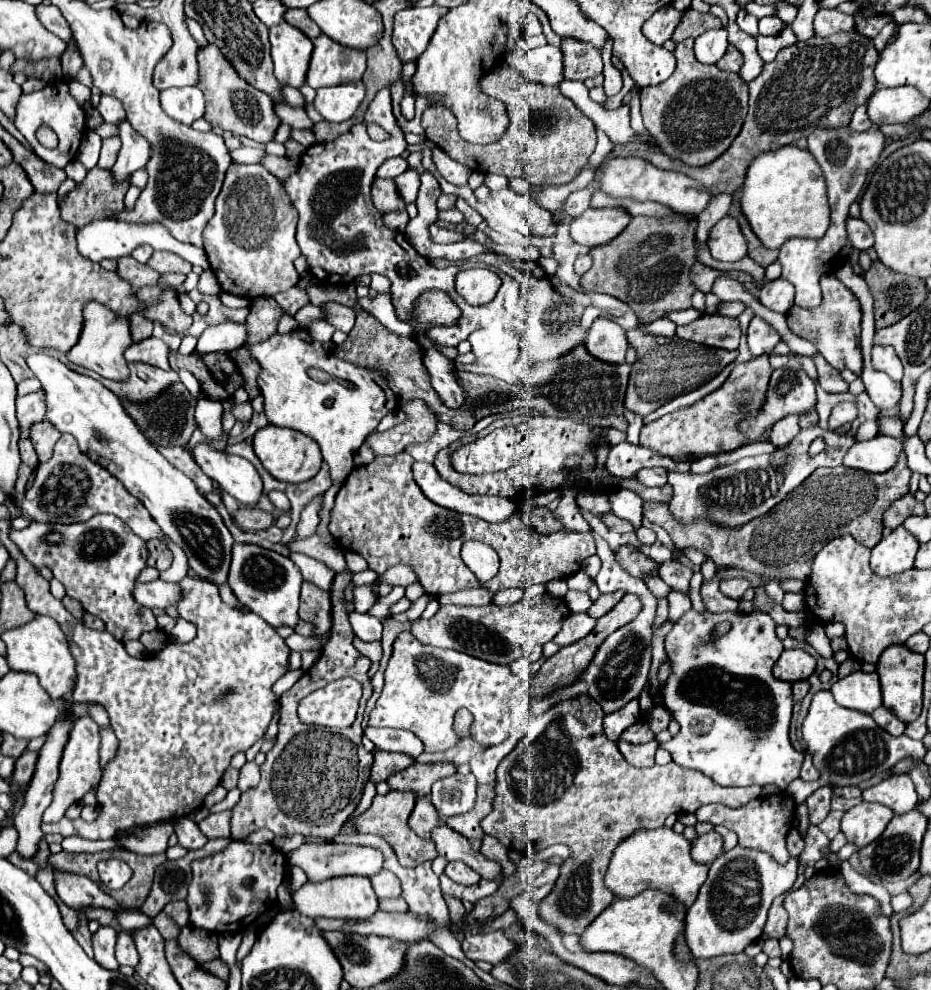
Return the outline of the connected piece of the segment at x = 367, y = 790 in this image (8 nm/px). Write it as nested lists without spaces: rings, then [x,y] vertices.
[[[369,780],[365,787],[358,807],[350,817],[357,819],[368,807],[370,807],[374,796],[376,795],[376,784]]]

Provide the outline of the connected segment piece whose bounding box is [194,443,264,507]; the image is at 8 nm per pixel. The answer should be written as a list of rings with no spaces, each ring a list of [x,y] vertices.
[[[208,443],[196,445],[194,459],[200,469],[220,485],[224,493],[232,495],[246,507],[258,505],[264,487],[256,467],[250,461],[226,451],[218,451]]]

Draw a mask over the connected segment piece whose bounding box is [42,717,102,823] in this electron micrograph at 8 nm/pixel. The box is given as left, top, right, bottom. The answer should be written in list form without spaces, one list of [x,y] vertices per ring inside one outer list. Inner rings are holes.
[[[80,717],[80,719],[74,721],[72,731],[70,731],[70,739],[68,739],[68,743],[64,747],[64,753],[62,753],[60,777],[54,785],[54,799],[52,799],[50,807],[44,811],[44,817],[42,817],[44,823],[58,823],[72,803],[82,801],[82,797],[88,791],[98,787],[100,777],[102,777],[100,755],[98,755],[98,749],[100,749],[100,735],[98,733],[100,733],[100,727],[90,717]]]

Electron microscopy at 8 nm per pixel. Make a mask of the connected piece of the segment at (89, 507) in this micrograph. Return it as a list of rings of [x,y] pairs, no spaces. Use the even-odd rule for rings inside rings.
[[[62,433],[62,437],[58,439],[52,459],[38,467],[36,479],[28,487],[26,497],[22,501],[22,511],[34,521],[58,523],[76,523],[86,521],[96,513],[114,513],[142,539],[148,541],[152,537],[162,537],[162,531],[150,517],[148,509],[136,497],[132,497],[116,477],[106,473],[106,469],[102,469],[92,459],[88,459],[78,449],[74,437],[70,437],[68,433]]]

